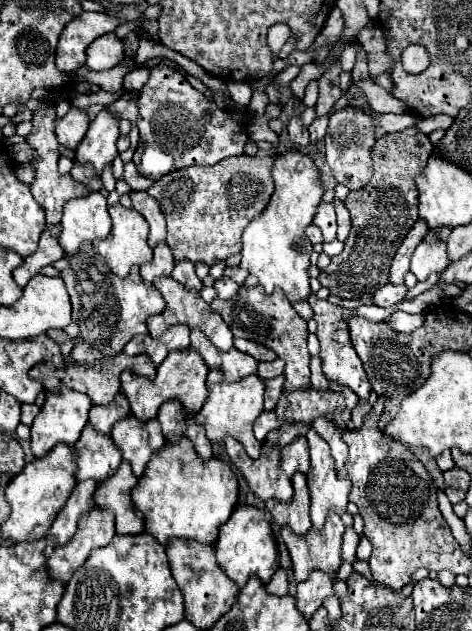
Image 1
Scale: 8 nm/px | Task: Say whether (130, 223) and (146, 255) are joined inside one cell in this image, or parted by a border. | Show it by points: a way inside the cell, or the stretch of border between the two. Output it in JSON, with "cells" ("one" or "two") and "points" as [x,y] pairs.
{"cells":"one","points":[[136,251]]}

